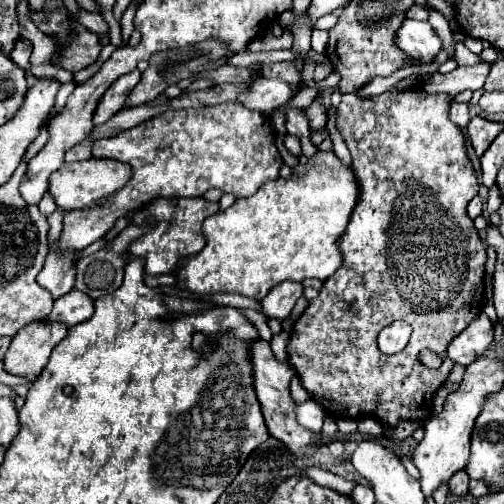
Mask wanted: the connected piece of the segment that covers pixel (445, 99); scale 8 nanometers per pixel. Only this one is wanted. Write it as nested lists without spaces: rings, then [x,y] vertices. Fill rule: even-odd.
[[[408,87],[408,89],[400,89],[400,91],[392,89],[392,91],[386,91],[386,93],[382,93],[378,97],[372,97],[372,99],[360,97],[360,89],[354,91],[354,93],[348,93],[348,95],[342,95],[342,103],[338,107],[338,131],[342,133],[342,137],[344,137],[350,153],[352,153],[352,173],[356,175],[360,195],[358,195],[358,203],[356,203],[356,207],[352,211],[352,215],[350,215],[350,221],[346,225],[344,233],[336,241],[340,245],[338,249],[342,253],[342,267],[338,267],[334,271],[334,275],[330,275],[324,281],[324,285],[320,289],[320,295],[314,301],[310,301],[308,309],[294,323],[294,333],[292,333],[290,343],[288,343],[288,361],[294,367],[296,375],[300,377],[302,387],[312,395],[312,399],[318,405],[322,405],[324,411],[334,415],[334,419],[340,419],[340,415],[348,415],[350,419],[360,419],[358,415],[374,413],[382,423],[386,423],[390,427],[394,427],[400,419],[416,419],[416,421],[428,419],[430,413],[432,413],[432,397],[434,397],[436,389],[448,377],[448,373],[450,373],[454,363],[452,361],[442,361],[444,371],[434,371],[434,369],[426,367],[420,361],[420,353],[424,349],[430,349],[440,359],[444,359],[442,353],[444,353],[448,341],[452,341],[452,337],[456,337],[482,311],[482,305],[484,305],[486,249],[484,249],[484,243],[480,241],[478,229],[474,227],[472,219],[464,213],[468,201],[478,195],[478,181],[476,181],[474,169],[472,169],[472,165],[470,165],[470,161],[466,157],[464,135],[462,135],[460,127],[450,121],[450,115],[448,115],[450,113],[450,105],[452,105],[452,97],[450,95],[426,93],[426,91],[420,91],[418,87]],[[394,319],[402,319],[402,321],[410,323],[412,325],[412,337],[410,337],[410,341],[408,341],[404,351],[400,351],[396,355],[384,355],[384,353],[378,351],[376,337],[378,337],[380,329],[384,325],[390,325]]]

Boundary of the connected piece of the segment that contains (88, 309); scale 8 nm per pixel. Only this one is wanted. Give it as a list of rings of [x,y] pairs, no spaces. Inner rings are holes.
[[[72,289],[70,293],[66,293],[64,297],[58,297],[54,301],[54,309],[48,315],[50,321],[62,321],[70,327],[84,323],[92,317],[94,313],[94,301],[86,295],[80,293],[78,289]]]

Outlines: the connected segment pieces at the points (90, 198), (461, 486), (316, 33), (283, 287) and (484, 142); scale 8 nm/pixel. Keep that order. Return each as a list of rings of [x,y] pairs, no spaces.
[[[92,157],[92,159],[86,159],[86,161],[64,163],[56,173],[52,173],[48,191],[54,195],[54,201],[60,207],[64,207],[66,211],[84,209],[84,207],[116,193],[118,189],[128,185],[130,179],[132,179],[132,165],[120,163],[116,159],[94,159]]]
[[[460,471],[456,473],[456,477],[452,477],[452,481],[448,481],[448,487],[450,487],[450,493],[458,495],[458,497],[466,497],[468,495],[468,475],[466,471]]]
[[[314,29],[312,31],[312,49],[316,53],[324,53],[326,51],[326,43],[328,43],[328,31]]]
[[[284,281],[276,287],[270,289],[270,293],[262,299],[262,313],[266,317],[276,317],[276,319],[288,319],[290,311],[294,309],[294,303],[302,295],[302,283],[292,283]]]
[[[476,115],[470,119],[466,131],[468,131],[468,139],[470,139],[470,145],[474,147],[476,157],[482,157],[486,149],[490,147],[492,139],[502,131],[502,123],[494,123]]]

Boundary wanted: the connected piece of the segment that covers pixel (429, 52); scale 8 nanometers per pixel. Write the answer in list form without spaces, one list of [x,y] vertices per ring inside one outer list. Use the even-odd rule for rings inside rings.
[[[404,19],[400,29],[394,35],[394,45],[404,51],[410,57],[416,57],[420,61],[430,61],[436,57],[436,53],[442,49],[440,37],[430,27],[428,21],[416,21],[416,19]]]

